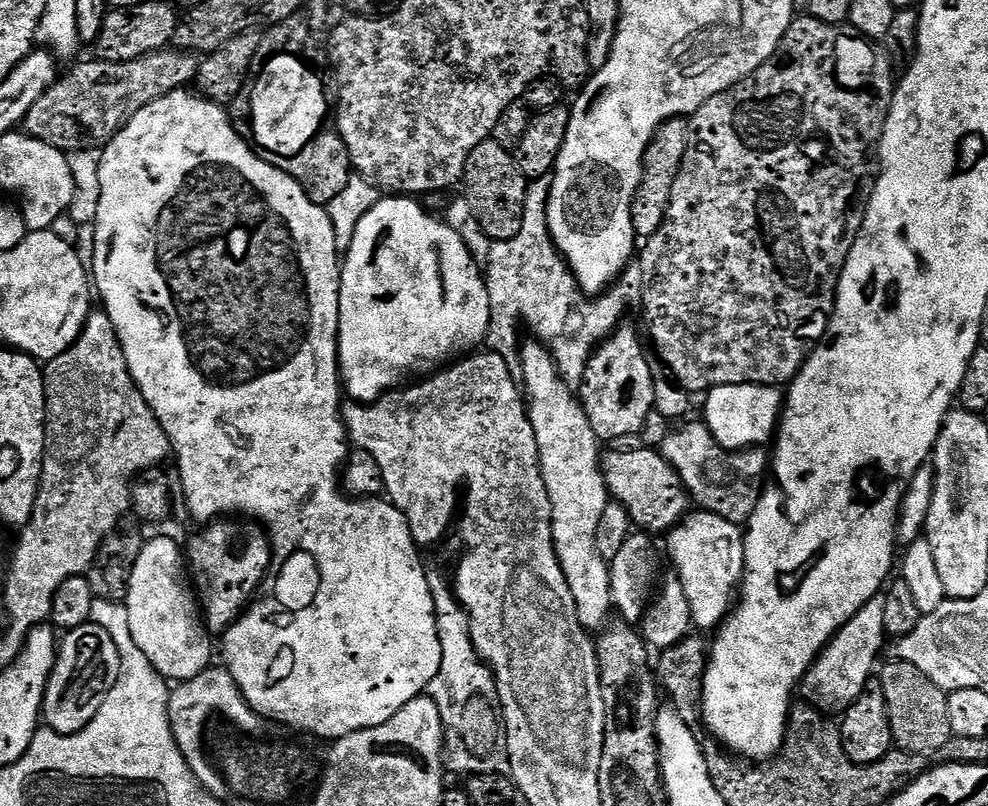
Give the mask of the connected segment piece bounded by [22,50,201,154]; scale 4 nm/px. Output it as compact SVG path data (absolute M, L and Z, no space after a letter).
M161 50L121 64L89 58L85 64L70 69L65 76L63 73L44 91L42 98L38 98L34 106L30 106L22 121L23 131L33 139L54 146L65 154L75 154L89 146L103 146L123 128L126 120L142 110L142 106L171 92L187 89L196 79L200 61L201 57L191 50Z

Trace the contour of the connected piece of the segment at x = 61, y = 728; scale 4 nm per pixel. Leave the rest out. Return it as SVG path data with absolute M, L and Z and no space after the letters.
M89 622L83 624L81 628L71 629L65 636L68 637L65 640L63 637L59 641L56 665L50 674L47 686L44 687L42 720L51 731L57 732L60 736L73 736L75 732L81 732L91 722L94 714L98 714L110 687L110 672L108 676L108 660L104 657L106 637L100 627Z

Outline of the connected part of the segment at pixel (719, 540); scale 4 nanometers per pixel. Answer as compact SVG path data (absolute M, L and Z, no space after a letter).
M703 511L695 512L684 517L683 527L677 526L667 533L668 556L672 559L673 570L676 571L673 572L675 579L680 581L686 596L693 625L697 629L700 627L712 630L723 623L724 617L728 615L730 605L737 595L740 582L744 579L744 532L741 525L730 522L722 514L713 515L710 518L713 520L704 520Z

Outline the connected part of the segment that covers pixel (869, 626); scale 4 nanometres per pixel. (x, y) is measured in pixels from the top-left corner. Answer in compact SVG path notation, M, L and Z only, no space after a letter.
M877 598L866 602L846 626L842 626L825 648L821 648L820 656L812 664L798 689L809 705L821 714L837 712L843 714L863 694L869 681L873 679L877 667L876 655L880 647L886 643L884 635L884 602Z

